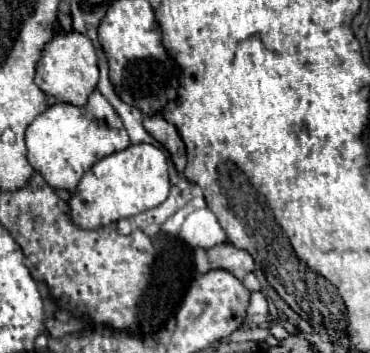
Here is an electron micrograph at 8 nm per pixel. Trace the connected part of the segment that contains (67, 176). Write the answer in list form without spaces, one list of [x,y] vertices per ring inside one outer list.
[[[96,89],[88,103],[82,107],[70,103],[56,103],[38,115],[32,125],[26,129],[26,149],[28,163],[38,171],[52,189],[62,189],[68,193],[78,191],[82,175],[100,159],[108,157],[114,151],[126,149],[130,137],[120,121],[120,115],[112,109],[106,97]]]

